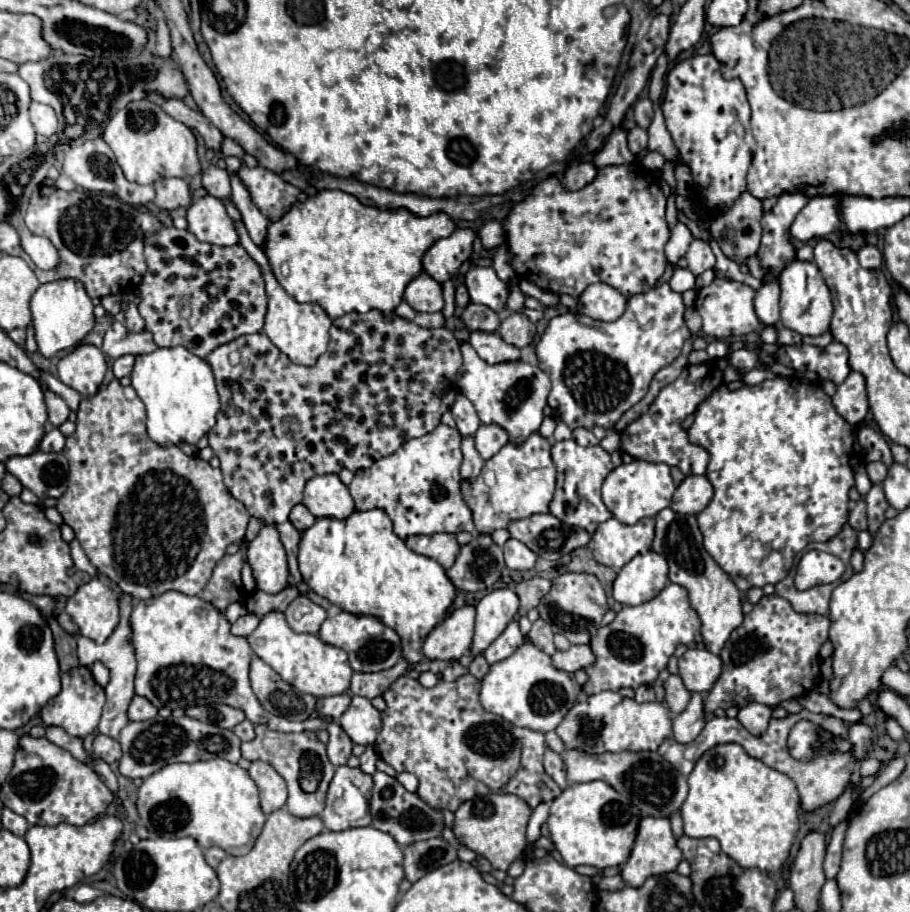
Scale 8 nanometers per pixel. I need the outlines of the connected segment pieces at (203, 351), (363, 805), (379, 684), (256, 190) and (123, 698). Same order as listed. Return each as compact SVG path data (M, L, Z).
M162 227L144 241L144 257L148 271L138 285L142 295L138 311L146 321L146 331L154 335L158 347L186 347L198 357L206 357L212 349L234 341L248 333L260 333L268 311L268 295L264 289L262 267L240 245L212 245L198 241L190 231Z
M338 767L326 797L326 807L320 813L326 829L330 831L344 831L354 827L368 827L370 807L368 797L372 789L372 777L362 773L360 769Z
M400 659L392 669L386 669L386 671L380 671L380 673L354 673L350 691L352 691L352 695L360 695L360 697L366 697L366 699L380 697L406 671L408 671L408 663L404 659Z
M242 165L238 175L246 183L254 205L272 221L280 219L294 201L306 197L300 189L284 183L276 173L264 167L248 169Z
M124 595L120 599L120 625L114 629L114 633L108 637L106 643L102 645L96 645L94 641L78 635L76 641L78 641L78 659L80 665L91 667L96 661L102 661L108 669L110 669L110 683L106 685L106 705L104 705L104 713L102 713L102 719L100 719L100 725L98 725L98 731L112 737L112 739L118 739L118 733L120 729L128 723L128 717L126 717L126 711L128 711L128 705L134 697L134 673L136 673L136 659L134 659L134 651L132 651L132 645L130 645L130 611L132 611L132 603L130 603L130 597Z

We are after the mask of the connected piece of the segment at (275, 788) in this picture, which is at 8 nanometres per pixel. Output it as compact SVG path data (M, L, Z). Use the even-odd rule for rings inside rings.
M252 761L248 771L260 789L262 811L268 815L276 809L282 809L286 805L288 795L286 795L286 783L280 777L280 773L276 773L276 769L272 769L272 765L264 761Z

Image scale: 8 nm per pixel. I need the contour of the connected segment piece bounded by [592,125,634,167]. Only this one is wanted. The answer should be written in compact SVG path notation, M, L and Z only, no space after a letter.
M616 127L610 137L606 139L604 147L600 153L594 153L594 165L596 167L606 167L606 165L622 165L622 163L632 163L634 155L628 149L628 129Z

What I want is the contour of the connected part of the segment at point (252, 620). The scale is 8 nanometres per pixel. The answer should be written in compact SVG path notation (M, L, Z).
M244 615L232 625L232 633L238 637L248 637L256 629L258 623L260 623L260 619L256 615Z

